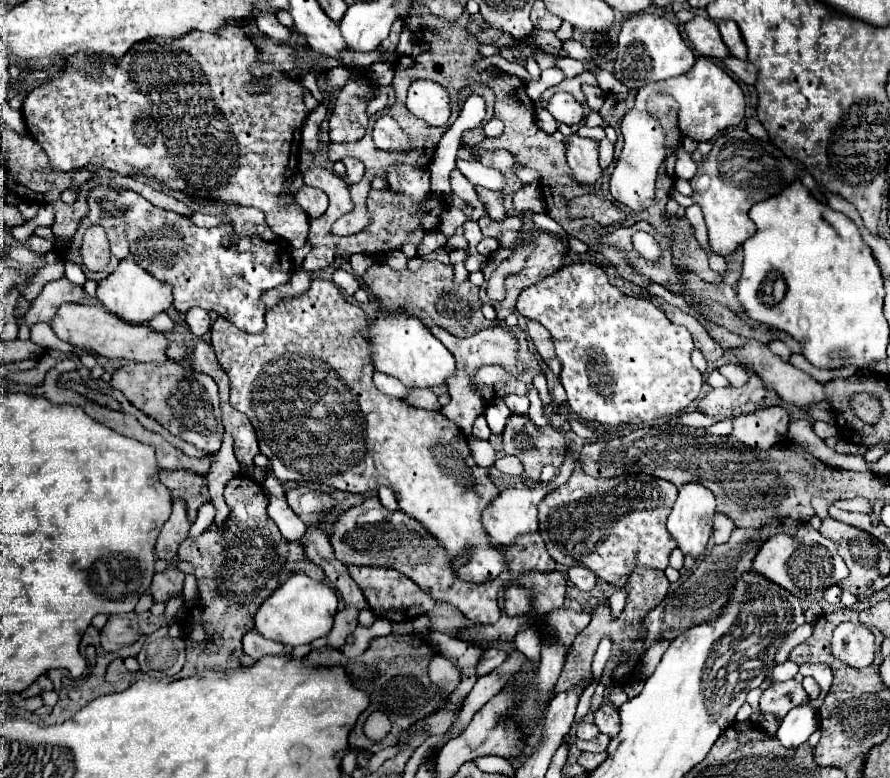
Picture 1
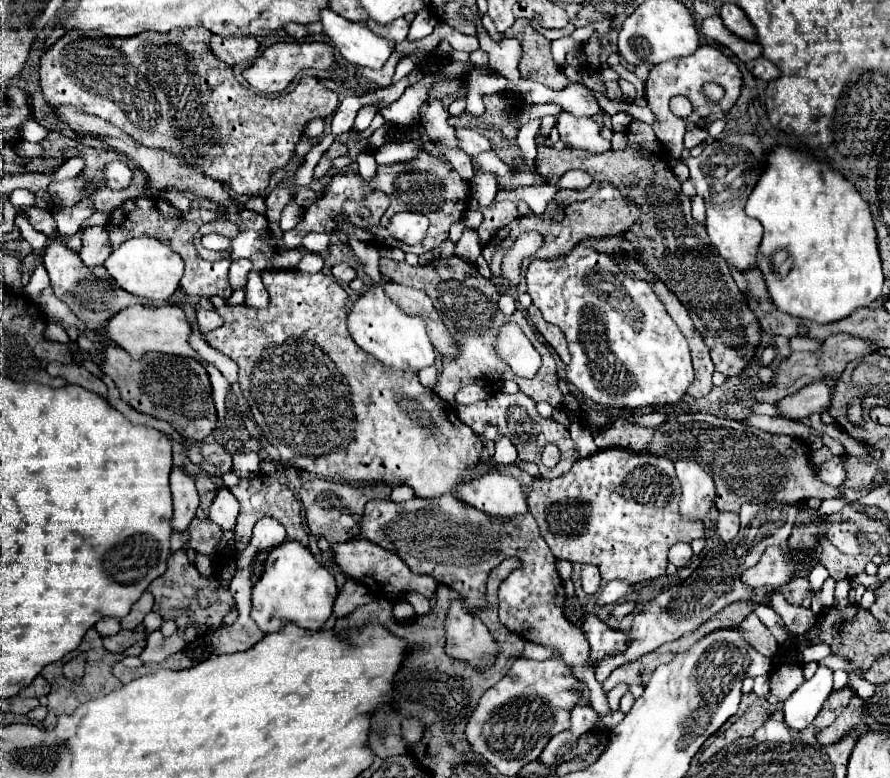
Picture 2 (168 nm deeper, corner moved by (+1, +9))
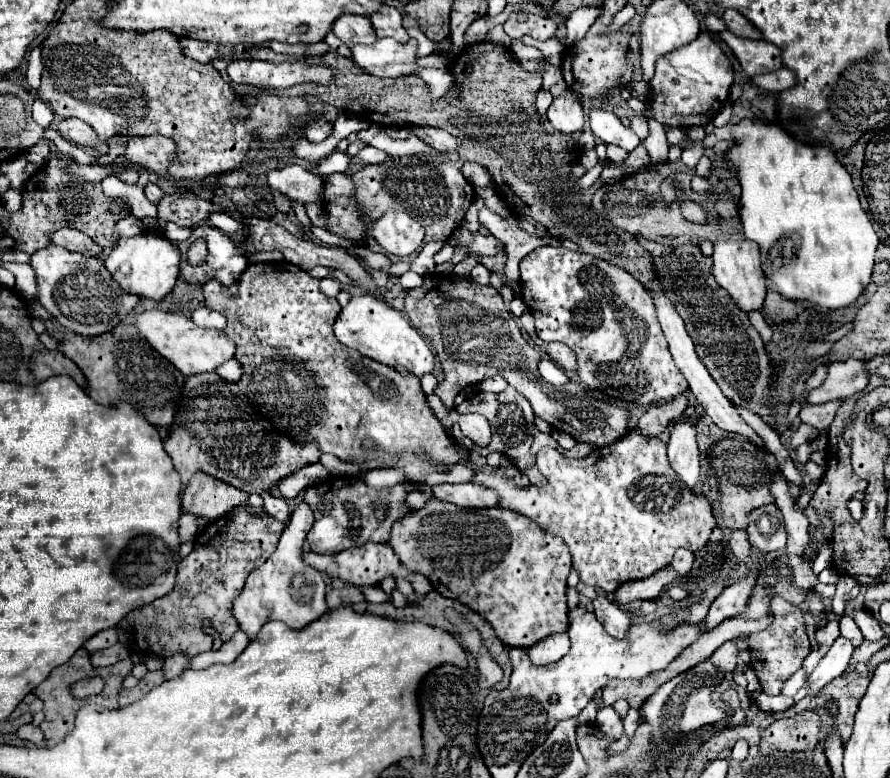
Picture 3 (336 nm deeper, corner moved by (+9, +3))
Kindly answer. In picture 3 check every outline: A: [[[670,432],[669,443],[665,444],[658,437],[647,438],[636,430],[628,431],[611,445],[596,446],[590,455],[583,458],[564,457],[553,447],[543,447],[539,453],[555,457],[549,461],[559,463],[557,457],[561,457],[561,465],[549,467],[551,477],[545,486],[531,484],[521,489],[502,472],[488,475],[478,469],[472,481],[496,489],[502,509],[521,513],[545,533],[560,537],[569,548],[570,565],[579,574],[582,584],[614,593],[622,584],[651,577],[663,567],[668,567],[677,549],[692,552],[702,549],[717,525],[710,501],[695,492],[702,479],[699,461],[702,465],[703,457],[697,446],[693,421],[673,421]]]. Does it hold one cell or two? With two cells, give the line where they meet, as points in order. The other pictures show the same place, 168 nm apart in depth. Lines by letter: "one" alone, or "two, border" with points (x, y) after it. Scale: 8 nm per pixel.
A: two, border (666, 444), (665, 452), (670, 467), (681, 482), (690, 491), (694, 492)

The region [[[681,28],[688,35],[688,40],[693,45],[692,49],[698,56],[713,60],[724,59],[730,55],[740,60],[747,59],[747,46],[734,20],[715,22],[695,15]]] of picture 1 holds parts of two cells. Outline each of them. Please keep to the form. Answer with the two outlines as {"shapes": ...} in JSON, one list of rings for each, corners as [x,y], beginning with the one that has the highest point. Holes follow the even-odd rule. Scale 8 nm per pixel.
{"shapes":[[[[694,16],[689,22],[683,24],[682,31],[688,35],[693,50],[701,57],[711,59],[724,59],[730,56],[728,47],[724,44],[717,22],[703,16]]],[[[726,19],[717,22],[717,26],[720,31],[720,37],[722,37],[724,44],[728,47],[730,55],[740,60],[746,60],[747,46],[744,43],[738,24],[734,20]]]]}

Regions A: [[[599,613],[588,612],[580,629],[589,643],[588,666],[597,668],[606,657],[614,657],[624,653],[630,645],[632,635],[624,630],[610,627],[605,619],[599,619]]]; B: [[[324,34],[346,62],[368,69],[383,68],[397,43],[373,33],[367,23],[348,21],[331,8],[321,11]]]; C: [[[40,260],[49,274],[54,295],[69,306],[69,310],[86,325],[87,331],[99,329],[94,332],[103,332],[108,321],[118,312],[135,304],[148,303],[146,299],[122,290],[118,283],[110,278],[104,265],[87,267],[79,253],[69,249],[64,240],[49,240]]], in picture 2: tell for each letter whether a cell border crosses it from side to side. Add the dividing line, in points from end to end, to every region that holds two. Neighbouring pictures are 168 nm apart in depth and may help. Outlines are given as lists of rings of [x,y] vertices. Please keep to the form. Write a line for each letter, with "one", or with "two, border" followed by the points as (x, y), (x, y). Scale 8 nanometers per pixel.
A: one
B: one
C: one

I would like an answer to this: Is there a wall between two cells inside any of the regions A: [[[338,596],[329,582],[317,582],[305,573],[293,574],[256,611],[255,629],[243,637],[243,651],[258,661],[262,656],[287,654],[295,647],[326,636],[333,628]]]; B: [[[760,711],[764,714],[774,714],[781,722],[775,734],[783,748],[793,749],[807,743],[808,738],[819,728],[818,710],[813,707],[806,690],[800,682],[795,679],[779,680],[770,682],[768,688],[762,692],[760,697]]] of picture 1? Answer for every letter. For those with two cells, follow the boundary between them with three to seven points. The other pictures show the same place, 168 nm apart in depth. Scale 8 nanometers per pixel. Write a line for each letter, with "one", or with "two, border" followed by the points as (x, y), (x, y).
A: two, border (254, 629), (268, 639), (283, 643), (288, 650)
B: two, border (809, 701), (795, 705), (781, 721)

